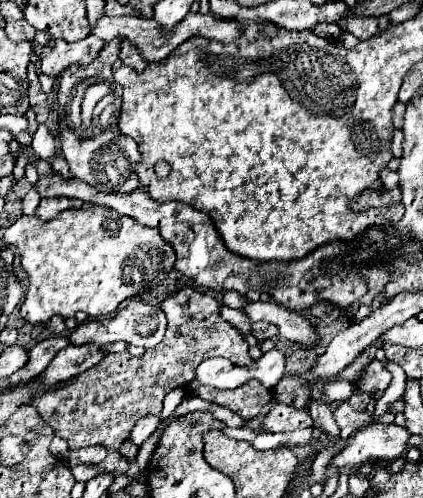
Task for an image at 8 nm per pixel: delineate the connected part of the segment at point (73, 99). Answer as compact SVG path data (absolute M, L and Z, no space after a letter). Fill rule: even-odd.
M118 37L112 43L108 43L100 57L94 59L86 67L72 67L70 71L64 71L58 83L58 131L60 131L60 147L62 155L68 161L70 173L92 187L96 187L102 193L130 193L138 187L138 175L136 175L136 163L140 159L140 153L136 149L136 141L122 135L118 131L118 115L120 115L120 103L122 103L122 85L118 85L112 77L112 63L118 59L120 43L124 39Z

